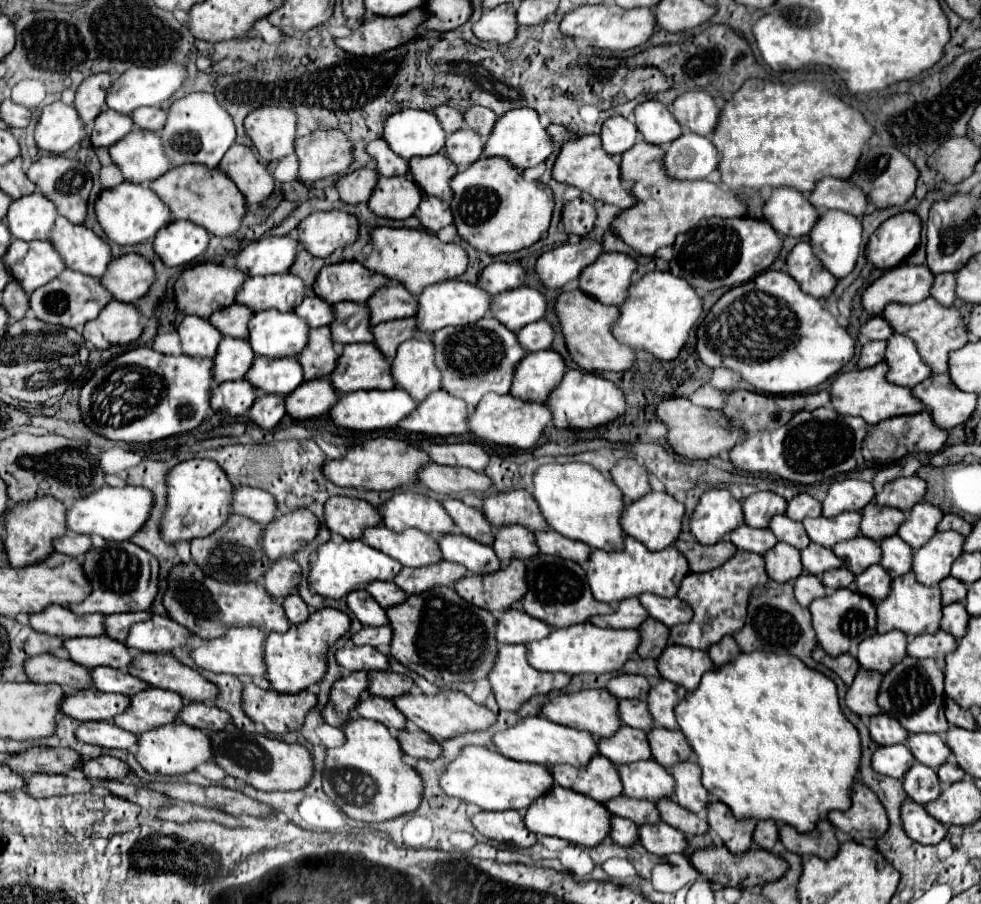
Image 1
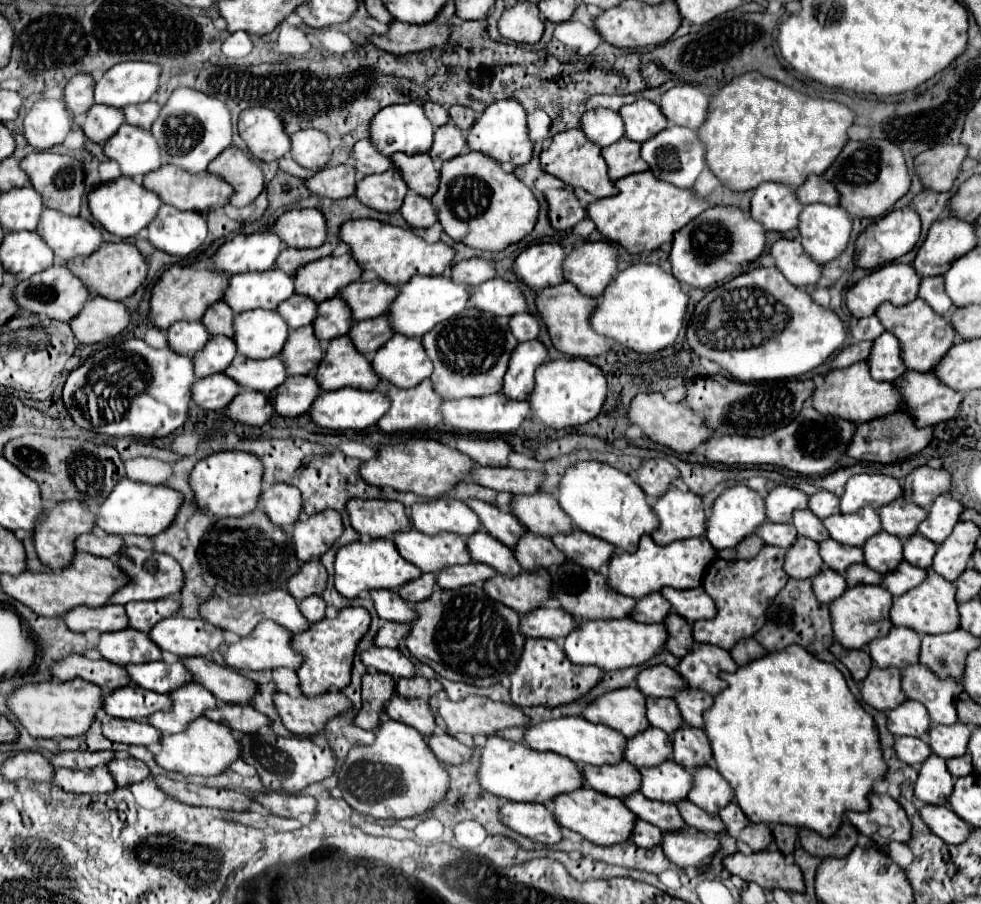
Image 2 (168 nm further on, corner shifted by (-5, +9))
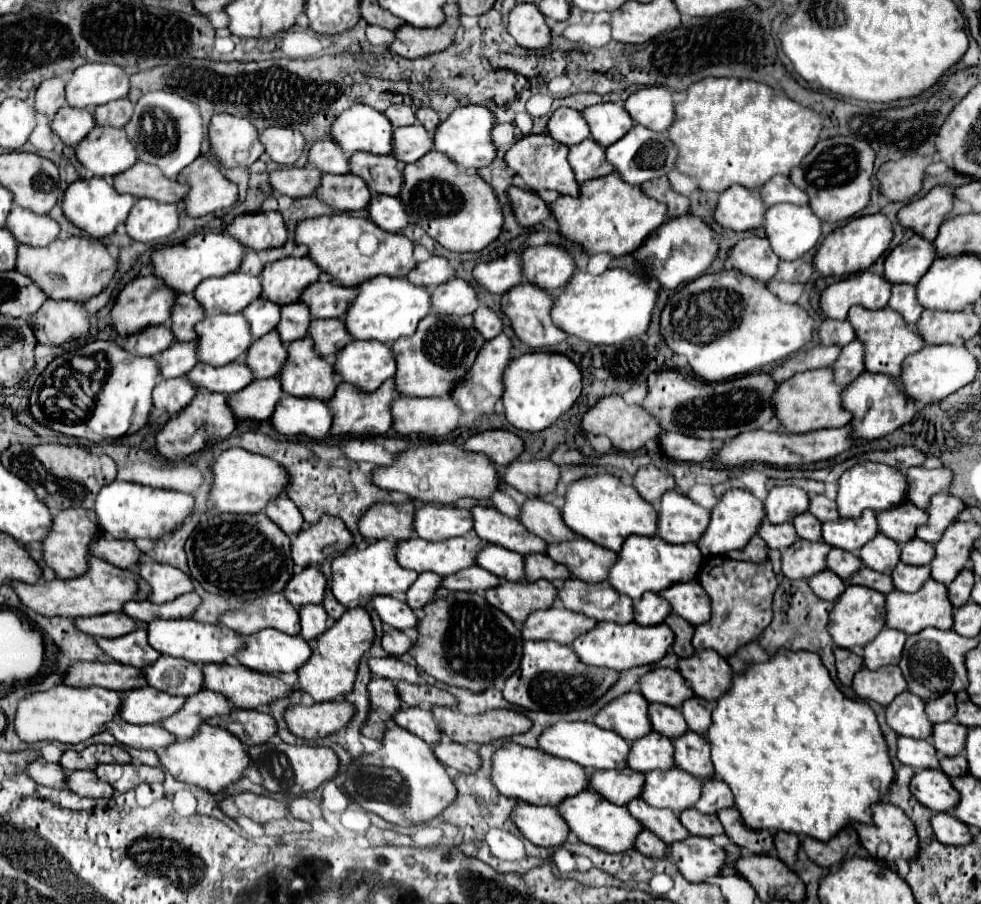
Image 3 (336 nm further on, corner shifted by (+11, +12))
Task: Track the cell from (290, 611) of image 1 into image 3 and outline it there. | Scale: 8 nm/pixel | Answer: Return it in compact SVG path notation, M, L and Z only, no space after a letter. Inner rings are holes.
M308 604L308 606L302 606L298 610L300 614L300 622L302 622L302 638L306 642L314 640L316 636L320 636L324 630L326 630L326 610L318 604Z

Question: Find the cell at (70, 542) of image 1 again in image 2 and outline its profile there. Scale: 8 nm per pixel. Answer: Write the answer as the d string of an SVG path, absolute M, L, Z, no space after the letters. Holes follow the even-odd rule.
M88 533L76 539L76 551L84 551L96 557L116 557L122 553L126 547L124 539L120 535L110 535L110 533Z

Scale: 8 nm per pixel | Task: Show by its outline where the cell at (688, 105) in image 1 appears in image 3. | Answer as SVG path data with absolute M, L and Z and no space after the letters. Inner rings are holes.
M650 86L650 88L636 90L626 100L624 106L636 122L656 132L668 130L676 116L672 92L664 86Z

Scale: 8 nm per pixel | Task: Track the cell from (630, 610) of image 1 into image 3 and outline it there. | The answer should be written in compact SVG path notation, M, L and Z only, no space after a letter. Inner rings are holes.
M644 592L644 596L634 604L634 622L640 626L660 624L670 612L670 604L660 594Z

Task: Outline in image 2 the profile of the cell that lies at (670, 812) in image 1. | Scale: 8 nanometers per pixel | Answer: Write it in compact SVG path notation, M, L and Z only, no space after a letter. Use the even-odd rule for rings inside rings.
M680 801L678 809L680 809L682 819L684 819L690 827L696 827L698 831L714 833L714 835L716 835L716 833L720 833L720 831L726 829L724 823L722 823L722 819L720 819L718 815L706 813L706 811L700 809L698 805L694 805L692 801Z

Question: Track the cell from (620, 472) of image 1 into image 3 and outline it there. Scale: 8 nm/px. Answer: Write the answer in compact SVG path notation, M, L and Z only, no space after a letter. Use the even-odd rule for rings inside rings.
M648 464L648 466L642 466L634 474L634 488L638 490L638 494L646 502L650 502L656 508L658 502L660 502L660 496L664 494L664 490L674 488L674 478L672 478L672 474L662 472L654 464Z

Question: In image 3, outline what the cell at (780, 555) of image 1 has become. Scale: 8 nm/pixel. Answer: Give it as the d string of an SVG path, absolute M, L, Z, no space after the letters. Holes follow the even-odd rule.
M796 540L796 544L782 550L782 574L790 580L810 578L826 568L826 542Z

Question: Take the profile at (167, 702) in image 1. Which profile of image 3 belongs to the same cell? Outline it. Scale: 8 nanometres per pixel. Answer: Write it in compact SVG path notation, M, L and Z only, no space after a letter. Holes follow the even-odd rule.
M200 690L188 696L184 708L180 708L180 712L172 714L168 720L162 720L160 726L172 732L178 740L186 740L198 732L198 726L208 716L224 716L230 710L232 706L224 696L210 690Z

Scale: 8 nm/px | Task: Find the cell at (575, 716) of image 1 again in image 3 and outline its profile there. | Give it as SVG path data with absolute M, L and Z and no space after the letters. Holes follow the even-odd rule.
M626 692L614 698L592 718L592 722L600 728L614 730L628 742L638 740L652 730L648 720L648 702L640 692Z

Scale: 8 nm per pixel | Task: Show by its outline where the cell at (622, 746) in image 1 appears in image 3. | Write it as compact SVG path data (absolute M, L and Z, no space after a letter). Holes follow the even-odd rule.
M650 732L644 738L638 738L630 744L630 752L626 756L628 768L636 772L650 772L650 770L668 770L674 766L672 760L672 740Z

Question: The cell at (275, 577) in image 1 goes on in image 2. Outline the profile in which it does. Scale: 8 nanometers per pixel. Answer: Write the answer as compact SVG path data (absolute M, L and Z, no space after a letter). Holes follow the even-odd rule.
M308 561L300 567L300 571L288 581L288 593L302 601L310 595L322 595L328 583L328 573L320 561Z

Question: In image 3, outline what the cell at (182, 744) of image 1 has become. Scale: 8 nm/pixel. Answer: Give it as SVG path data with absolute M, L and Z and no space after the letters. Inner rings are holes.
M206 722L200 726L196 736L192 736L188 740L176 740L176 742L168 744L168 748L164 748L158 754L158 758L160 758L160 764L176 780L186 782L186 784L194 784L194 786L200 786L200 788L206 788L210 792L220 792L230 782L238 780L242 770L248 768L248 764L250 764L246 746L234 734L230 734L224 728L210 726Z

